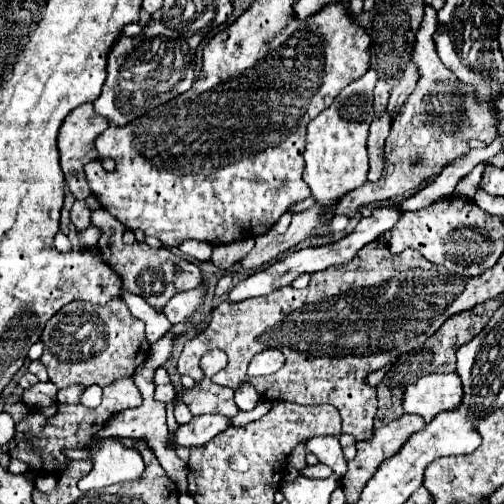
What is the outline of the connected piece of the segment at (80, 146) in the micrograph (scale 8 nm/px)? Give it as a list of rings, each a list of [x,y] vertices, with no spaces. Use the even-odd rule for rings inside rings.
[[[84,103],[80,105],[78,109],[74,109],[62,123],[60,127],[60,135],[58,135],[58,151],[60,151],[60,167],[64,171],[64,177],[66,177],[66,185],[70,187],[70,193],[76,197],[76,199],[86,199],[92,191],[88,187],[88,181],[84,177],[84,165],[90,163],[90,161],[96,161],[101,159],[102,166],[107,171],[113,171],[115,163],[111,158],[100,158],[98,151],[94,149],[94,141],[96,137],[106,129],[110,127],[110,123],[106,121],[106,117],[98,115],[92,107],[92,103]]]

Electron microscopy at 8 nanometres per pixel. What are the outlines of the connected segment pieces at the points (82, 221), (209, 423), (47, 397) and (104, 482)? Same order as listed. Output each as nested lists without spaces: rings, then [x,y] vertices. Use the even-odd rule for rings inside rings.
[[[74,201],[72,211],[70,211],[70,219],[76,225],[76,229],[80,229],[80,231],[90,227],[90,209],[88,209],[88,205],[84,201]]]
[[[220,415],[194,417],[190,423],[178,427],[178,431],[174,435],[174,443],[182,445],[182,447],[204,445],[206,441],[210,441],[212,437],[216,437],[218,433],[228,429],[230,423],[232,421],[228,417],[220,417]]]
[[[52,381],[36,383],[34,387],[30,387],[30,389],[24,391],[22,401],[24,401],[26,405],[30,405],[30,407],[42,409],[42,407],[48,407],[48,405],[52,405],[52,403],[56,401],[56,393],[58,393],[58,389],[54,387]]]
[[[102,439],[92,449],[74,449],[76,459],[94,459],[94,469],[78,481],[82,491],[102,489],[122,481],[136,481],[144,473],[144,461],[136,449],[128,449],[118,439]]]

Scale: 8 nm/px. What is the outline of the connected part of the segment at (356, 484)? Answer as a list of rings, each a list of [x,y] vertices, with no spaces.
[[[404,413],[402,419],[396,419],[396,421],[390,421],[388,425],[384,425],[382,429],[374,431],[372,439],[366,439],[366,441],[358,441],[356,447],[358,447],[358,455],[348,463],[348,473],[342,477],[342,489],[346,493],[346,499],[348,503],[356,503],[364,485],[372,479],[372,475],[376,473],[376,469],[380,467],[380,463],[388,457],[392,457],[394,453],[400,451],[400,447],[408,441],[408,437],[414,433],[414,431],[420,431],[424,427],[424,419],[422,417],[416,417],[416,415],[410,415],[410,413]]]

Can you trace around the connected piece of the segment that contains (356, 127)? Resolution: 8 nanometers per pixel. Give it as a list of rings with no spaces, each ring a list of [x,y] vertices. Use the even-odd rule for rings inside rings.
[[[370,69],[362,79],[352,81],[342,93],[334,99],[334,103],[324,109],[316,119],[308,125],[308,139],[306,139],[306,167],[304,167],[304,181],[308,183],[316,205],[322,207],[322,223],[314,229],[314,237],[330,235],[328,223],[334,219],[334,203],[338,203],[346,193],[358,189],[366,183],[368,175],[368,153],[366,153],[366,139],[368,127],[374,119],[374,85],[378,81],[378,73]]]

